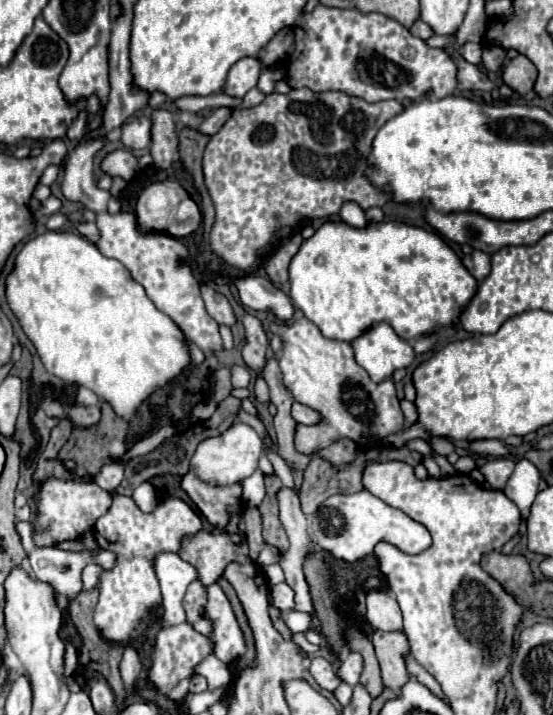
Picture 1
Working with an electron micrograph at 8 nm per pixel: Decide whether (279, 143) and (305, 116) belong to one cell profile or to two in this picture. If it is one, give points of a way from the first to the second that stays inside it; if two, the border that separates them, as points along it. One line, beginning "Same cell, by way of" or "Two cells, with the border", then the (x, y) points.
Same cell, by way of (300, 137)

